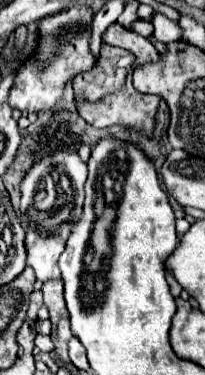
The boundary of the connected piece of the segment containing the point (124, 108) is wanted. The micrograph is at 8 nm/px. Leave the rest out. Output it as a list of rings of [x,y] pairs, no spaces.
[[[130,71],[126,77],[124,87],[114,91],[114,93],[108,93],[104,95],[102,99],[98,101],[88,101],[84,95],[78,95],[76,97],[76,109],[78,109],[78,115],[92,127],[98,127],[98,129],[104,129],[104,127],[112,127],[112,125],[128,125],[128,127],[134,127],[138,129],[142,135],[150,135],[152,129],[154,129],[154,117],[156,117],[156,109],[158,109],[158,101],[160,97],[156,95],[142,95],[142,93],[136,93],[136,89],[132,87],[132,71]]]

